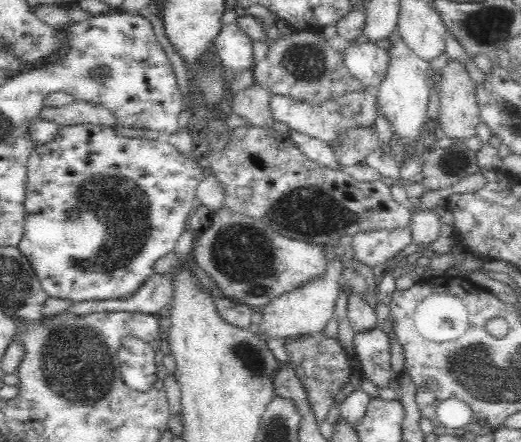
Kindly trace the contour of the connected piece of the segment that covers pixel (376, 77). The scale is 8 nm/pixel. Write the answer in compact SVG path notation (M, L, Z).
M372 43L350 47L345 52L343 61L352 76L362 84L364 89L380 87L387 78L391 67L393 54L386 48L380 48Z

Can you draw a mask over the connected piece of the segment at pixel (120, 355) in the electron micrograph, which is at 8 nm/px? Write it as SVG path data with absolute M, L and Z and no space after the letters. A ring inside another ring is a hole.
M127 334L116 349L118 375L130 389L139 393L148 392L156 382L158 363L155 351L140 338Z

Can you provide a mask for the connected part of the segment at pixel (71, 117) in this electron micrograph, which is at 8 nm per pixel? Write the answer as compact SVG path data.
M76 100L58 108L42 106L38 110L38 117L53 122L60 127L75 124L107 124L108 126L115 126L112 113L108 112L108 110L88 102Z

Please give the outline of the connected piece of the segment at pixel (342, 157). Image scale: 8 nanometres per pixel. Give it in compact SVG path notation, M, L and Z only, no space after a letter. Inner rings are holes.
M352 131L349 134L349 145L338 149L336 158L344 166L359 166L364 162L366 156L378 146L378 137L372 131Z

